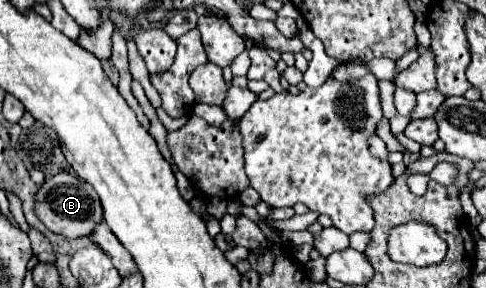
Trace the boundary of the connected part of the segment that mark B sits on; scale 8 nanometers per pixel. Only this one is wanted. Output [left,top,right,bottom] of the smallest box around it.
[34,170,102,238]

